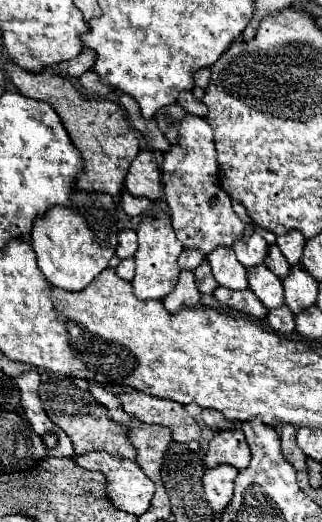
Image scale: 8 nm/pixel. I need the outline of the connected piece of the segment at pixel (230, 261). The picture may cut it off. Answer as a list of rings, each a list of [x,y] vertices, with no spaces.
[[[218,247],[214,249],[214,253],[210,253],[210,257],[206,257],[212,273],[216,277],[216,281],[222,287],[228,289],[236,289],[236,291],[244,291],[248,289],[248,277],[246,277],[246,269],[242,269],[242,263],[234,257],[234,249],[226,249],[226,247]]]

